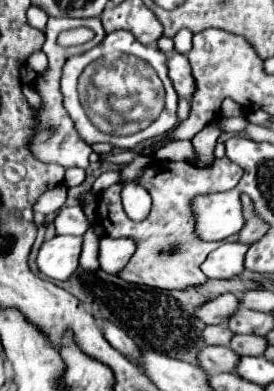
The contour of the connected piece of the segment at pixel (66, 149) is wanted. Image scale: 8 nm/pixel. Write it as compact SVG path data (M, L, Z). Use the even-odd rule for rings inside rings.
M49 17L45 35L47 35L47 39L45 39L45 43L43 43L43 51L45 51L45 55L49 57L49 71L37 79L37 91L39 91L41 99L43 99L43 109L37 111L37 121L39 121L39 123L37 123L37 127L35 127L31 151L35 153L37 159L43 159L43 161L47 161L47 163L59 163L59 165L63 165L63 167L83 167L83 169L87 169L87 167L89 167L89 155L93 153L93 149L91 149L91 145L87 145L87 143L79 137L79 133L77 133L77 129L75 129L69 113L67 113L65 107L63 107L63 95L61 95L61 91L59 91L59 79L61 79L61 67L63 67L63 63L65 63L69 57L79 55L79 53L85 53L85 51L89 51L91 47L99 45L101 39L105 37L105 29L103 29L103 25L101 25L101 19L97 19L97 17L95 17L95 19ZM73 27L89 27L89 29L95 31L95 37L93 37L89 43L81 45L81 47L59 47L59 45L55 43L57 35L59 35L61 31L73 29Z

